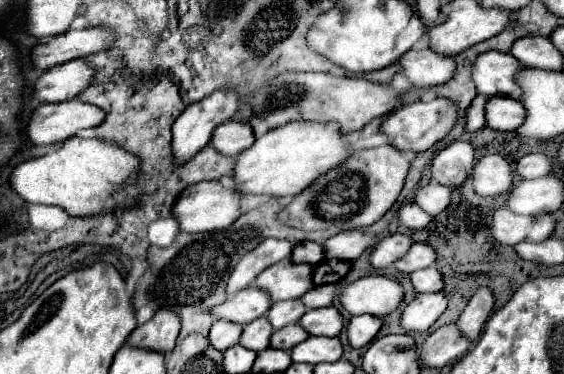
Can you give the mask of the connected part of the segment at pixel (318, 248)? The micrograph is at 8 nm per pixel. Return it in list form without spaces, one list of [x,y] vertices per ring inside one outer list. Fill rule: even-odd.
[[[298,243],[292,251],[292,259],[294,263],[310,263],[310,265],[318,265],[324,259],[324,249],[320,243]]]

